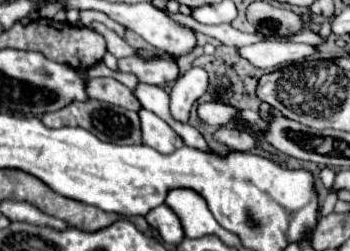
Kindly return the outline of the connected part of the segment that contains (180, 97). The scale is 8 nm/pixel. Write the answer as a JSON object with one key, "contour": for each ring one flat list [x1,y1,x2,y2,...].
{"contour":[[191,68,189,72,181,74,173,88,171,88,171,116,179,122,189,120,191,106,199,96,203,96,207,90,207,72,203,68]]}

